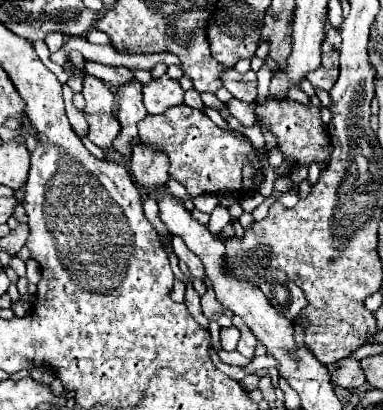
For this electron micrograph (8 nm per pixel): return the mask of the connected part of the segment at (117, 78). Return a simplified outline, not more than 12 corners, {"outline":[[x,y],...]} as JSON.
{"outline":[[86,61],[86,73],[96,75],[112,87],[134,79],[126,67]]}

